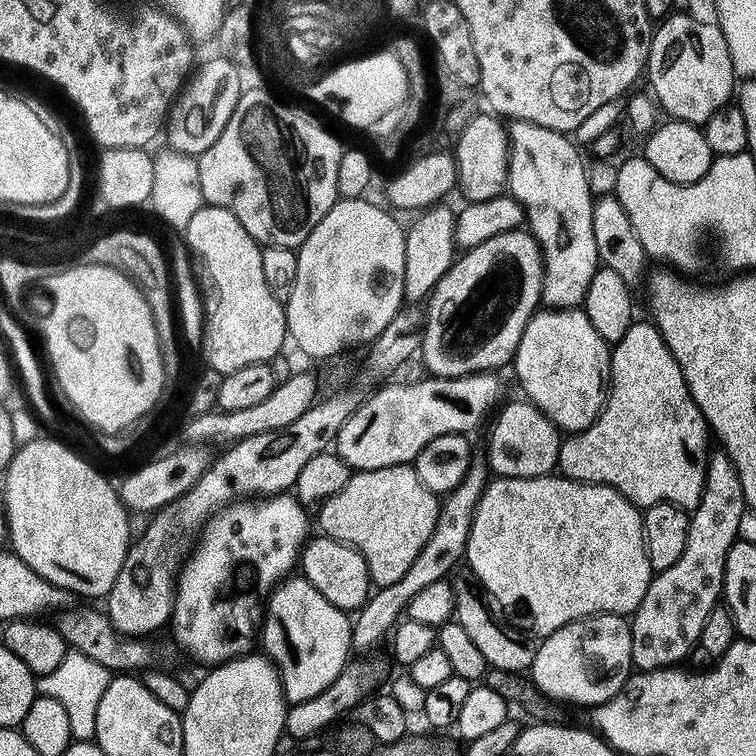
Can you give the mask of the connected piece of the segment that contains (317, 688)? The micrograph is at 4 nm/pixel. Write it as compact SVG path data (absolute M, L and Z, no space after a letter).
M285 579L267 597L266 607L262 612L262 627L258 632L259 643L264 643L263 655L275 664L276 671L280 673L280 684L284 687L284 698L289 705L306 702L310 698L322 694L322 690L326 690L326 686L330 686L334 682L334 678L338 678L338 674L342 674L342 670L348 667L350 663L348 652L353 651L352 620L349 613L326 602L326 598L322 598L322 594L318 594L318 590L314 590L314 586L309 580L292 579Z

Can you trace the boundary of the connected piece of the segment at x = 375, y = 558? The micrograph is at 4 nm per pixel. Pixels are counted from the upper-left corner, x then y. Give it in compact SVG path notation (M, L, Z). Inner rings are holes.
M399 464L398 466L386 466L382 470L370 470L369 472L353 471L349 475L346 486L338 490L323 504L319 505L320 529L323 535L329 536L331 540L340 540L352 548L357 548L366 558L368 563L368 573L376 588L385 588L410 566L414 566L414 558L426 546L430 534L436 529L436 519L440 513L440 504L438 503L437 493L431 492L425 484L418 478L415 467L412 464Z

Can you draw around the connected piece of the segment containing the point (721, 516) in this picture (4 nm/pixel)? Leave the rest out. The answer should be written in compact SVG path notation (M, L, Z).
M727 454L713 455L708 461L708 471L704 474L704 492L700 495L700 504L691 513L688 522L686 550L682 550L682 558L674 562L666 570L655 573L642 598L630 616L632 630L632 662L639 671L652 672L656 668L670 668L679 665L697 647L702 626L706 618L717 607L724 590L724 567L728 552L736 543L740 534L740 519L746 510L742 482L738 478L738 470Z

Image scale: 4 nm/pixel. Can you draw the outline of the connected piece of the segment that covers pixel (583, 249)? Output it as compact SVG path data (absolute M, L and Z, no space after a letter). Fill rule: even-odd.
M514 120L507 125L506 131L510 141L506 188L519 204L524 205L527 227L540 244L540 255L544 257L543 303L554 308L575 309L583 305L586 290L597 268L601 267L598 245L594 242L594 195L588 172L584 169L584 160L580 157L581 149L575 143L572 145L565 133L538 126L534 122Z

